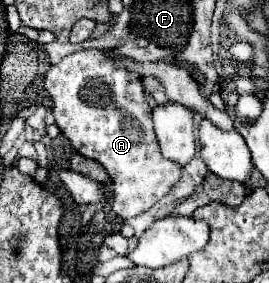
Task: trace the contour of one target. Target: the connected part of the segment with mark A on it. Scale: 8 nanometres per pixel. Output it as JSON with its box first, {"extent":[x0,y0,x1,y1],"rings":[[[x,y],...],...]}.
{"extent":[44,50,182,218],"rings":[[[80,50],[66,58],[62,58],[56,66],[52,66],[46,74],[44,88],[54,100],[54,122],[60,132],[70,140],[72,148],[90,158],[100,162],[114,184],[114,200],[112,210],[120,218],[134,218],[148,208],[152,208],[162,196],[170,192],[170,188],[178,182],[182,168],[170,160],[166,160],[158,148],[156,134],[152,128],[152,108],[142,88],[140,76],[134,72],[126,72],[126,68],[114,64],[114,60],[106,58],[100,50]]]}

